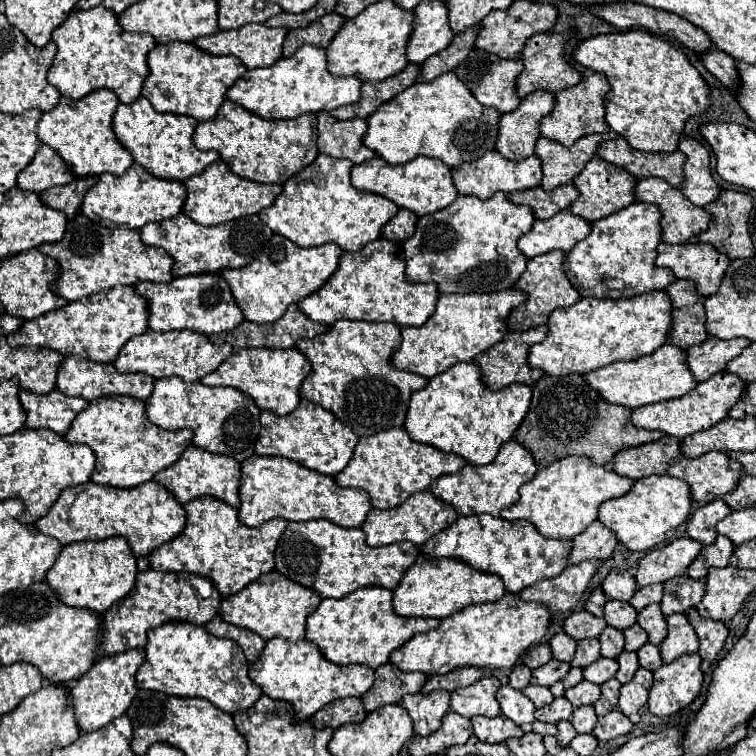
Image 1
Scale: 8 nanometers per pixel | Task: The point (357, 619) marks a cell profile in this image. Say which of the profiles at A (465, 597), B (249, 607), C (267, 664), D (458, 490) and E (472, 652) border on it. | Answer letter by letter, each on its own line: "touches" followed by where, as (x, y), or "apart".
A: touches (408, 616)
B: touches (308, 615)
C: touches (334, 662)
D: apart
E: touches (412, 637)

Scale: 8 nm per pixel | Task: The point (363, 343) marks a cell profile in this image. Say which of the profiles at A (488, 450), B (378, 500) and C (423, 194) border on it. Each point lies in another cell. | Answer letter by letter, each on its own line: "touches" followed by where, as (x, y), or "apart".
A: touches (409, 400)
B: touches (381, 430)
C: apart

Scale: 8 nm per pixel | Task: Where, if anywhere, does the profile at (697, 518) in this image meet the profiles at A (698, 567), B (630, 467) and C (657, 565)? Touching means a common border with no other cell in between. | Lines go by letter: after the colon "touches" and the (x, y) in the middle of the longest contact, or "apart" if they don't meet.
A: touches (711, 542)
B: touches (711, 500)
C: touches (696, 540)

